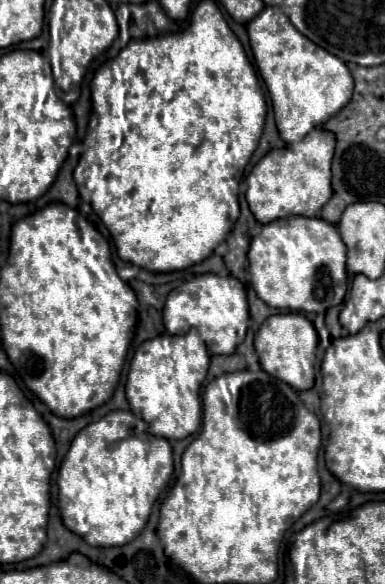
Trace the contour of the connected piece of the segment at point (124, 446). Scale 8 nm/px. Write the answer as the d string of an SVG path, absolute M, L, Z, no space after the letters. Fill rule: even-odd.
M110 411L100 421L86 425L72 441L58 471L58 507L64 525L78 533L88 545L114 547L132 541L146 525L154 501L159 498L174 471L172 449L164 437L146 431L146 423L132 411Z

